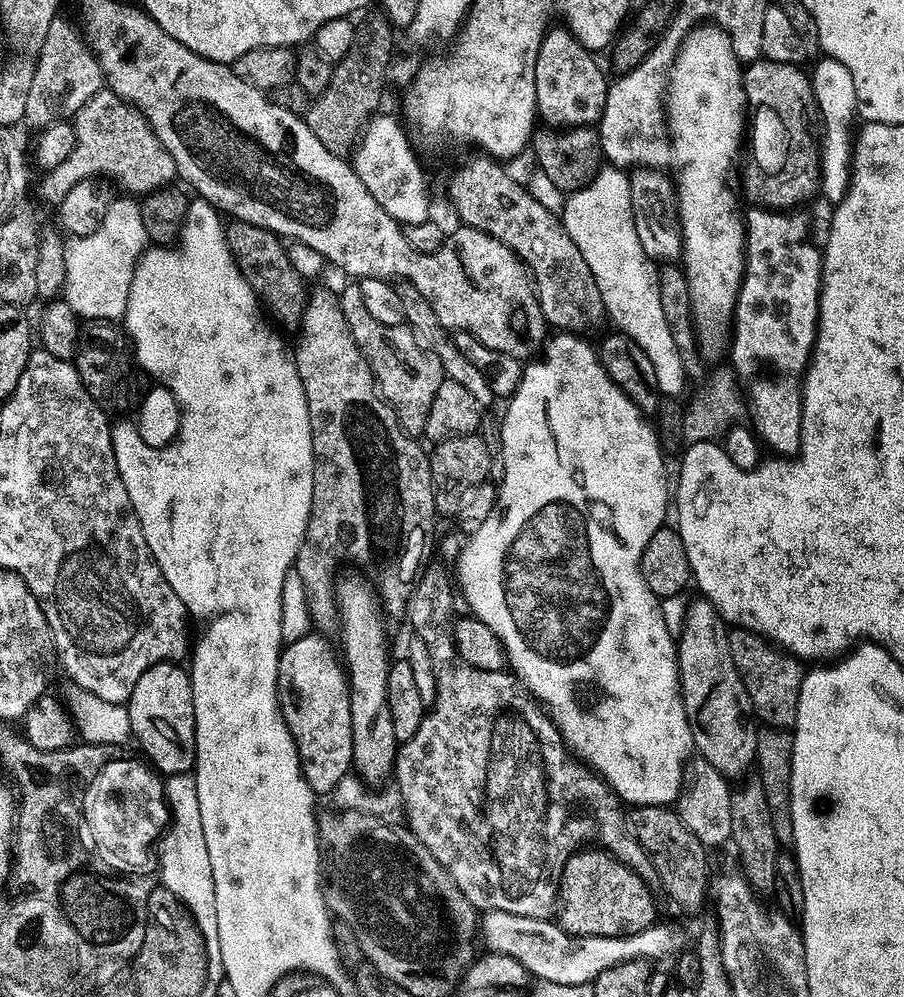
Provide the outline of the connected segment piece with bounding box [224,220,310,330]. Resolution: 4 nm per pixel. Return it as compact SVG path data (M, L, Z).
M232 220L225 227L224 233L238 270L244 275L248 285L256 291L256 299L266 309L267 315L281 329L299 329L304 322L304 311L307 310L310 289L308 290L309 285L302 274L294 270L294 265L288 257L285 241L262 226L254 226L250 222L241 220Z

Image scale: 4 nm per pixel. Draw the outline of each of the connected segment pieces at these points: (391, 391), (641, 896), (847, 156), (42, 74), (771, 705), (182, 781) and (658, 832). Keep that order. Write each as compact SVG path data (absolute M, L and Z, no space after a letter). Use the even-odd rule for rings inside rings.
M348 282L344 289L339 289L338 299L346 326L350 326L350 334L354 334L354 342L370 366L380 395L392 407L400 429L410 437L423 437L430 402L434 402L438 386L442 386L446 379L438 354L425 347L416 333L404 324L386 325L378 322L362 302L359 283Z
M596 846L588 849L590 849L589 856L584 853L584 850L577 850L568 859L565 859L562 865L564 877L560 880L560 886L558 885L558 914L560 912L558 923L560 927L571 936L629 936L657 923L658 916L650 916L650 922L646 922L646 916L650 910L646 894L654 894L654 892L646 883L645 877L632 867L616 860L608 851L601 850ZM620 898L622 898L622 906L624 904L628 906L626 912L622 912L622 916L620 916L620 912L616 912L616 910L620 910L620 908L616 908L616 906L620 906Z
M821 58L810 71L810 85L814 108L820 111L820 124L824 127L824 176L822 172L822 192L832 206L840 203L840 197L848 193L850 173L852 171L852 156L850 153L850 135L854 127L848 119L855 121L856 96L854 79L848 75L847 69L841 67L836 60Z
M64 14L56 15L54 22L50 22L50 30L46 30L46 38L38 45L38 52L40 52L40 61L35 61L32 69L30 94L26 94L23 123L33 124L34 129L41 130L57 121L67 121L75 117L76 112L82 110L82 106L86 106L90 98L94 98L94 94L102 91L105 82L100 69L100 59L92 51L92 45L88 43L83 31L77 25L75 28Z
M739 626L729 631L728 641L730 658L738 670L755 719L757 716L758 719L764 720L760 722L777 730L791 729L796 723L798 694L805 673L801 661L787 651L781 650L759 632L750 632Z
M192 774L170 776L164 780L164 798L168 801L170 823L158 841L158 880L163 887L170 890L184 904L184 909L192 917L196 929L204 939L206 950L206 974L209 981L224 980L224 967L222 966L222 942L218 942L218 906L214 898L214 878L210 870L210 850L206 850L206 838L202 834L202 814L198 810L198 790L196 777Z
M637 804L627 809L627 832L641 844L660 875L668 896L684 912L700 912L710 896L708 850L680 820L676 810L662 804Z

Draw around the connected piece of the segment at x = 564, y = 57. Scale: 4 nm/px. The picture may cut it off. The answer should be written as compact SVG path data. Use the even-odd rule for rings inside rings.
M549 27L538 46L534 66L537 113L550 126L579 128L595 125L606 106L609 81L604 80L605 69L597 66L596 56L582 46L567 27L559 27Z

